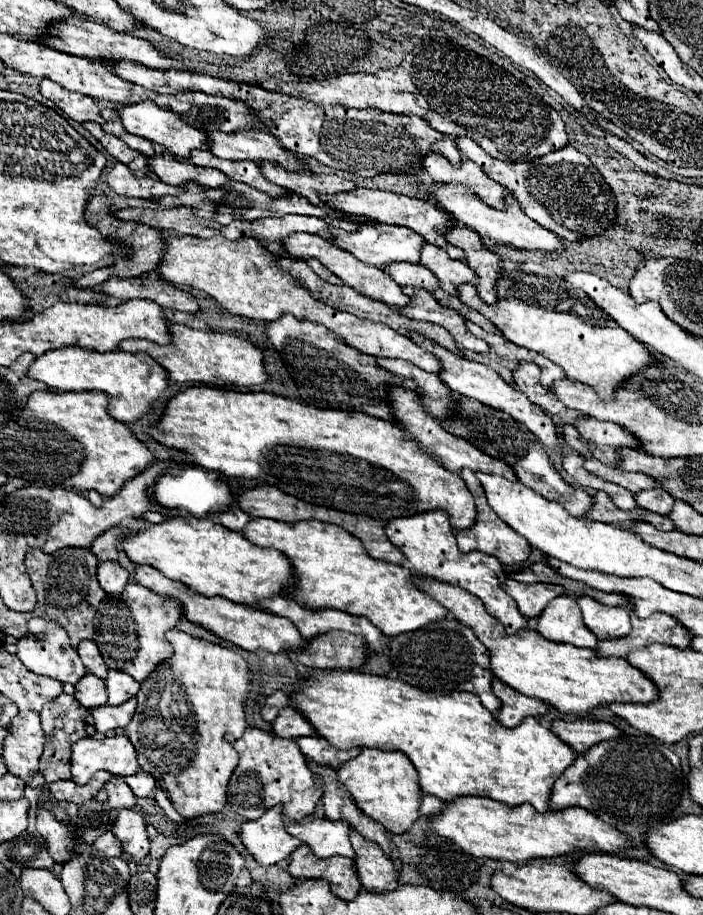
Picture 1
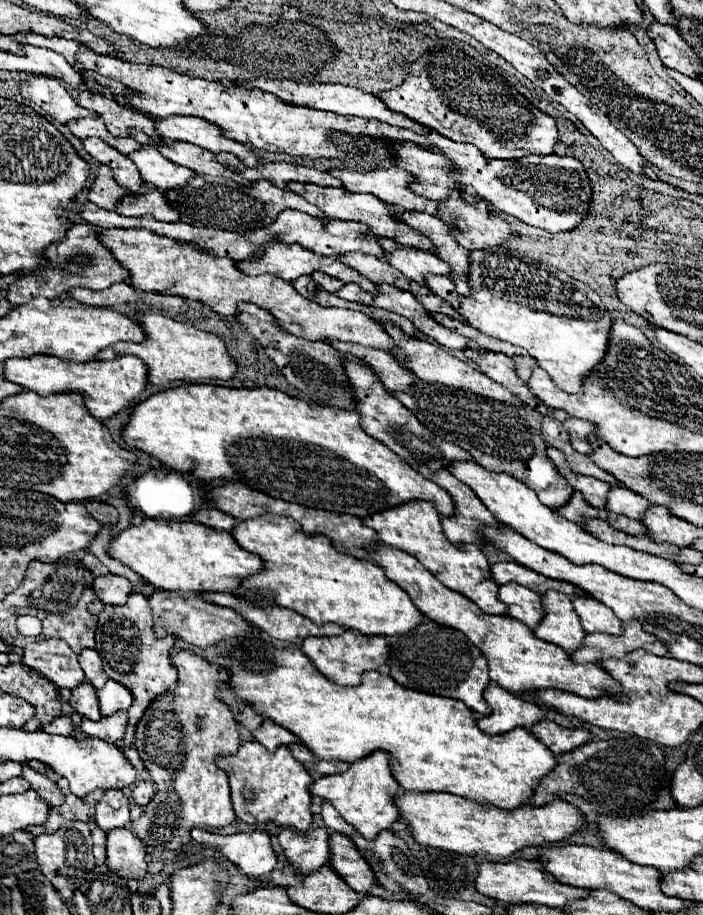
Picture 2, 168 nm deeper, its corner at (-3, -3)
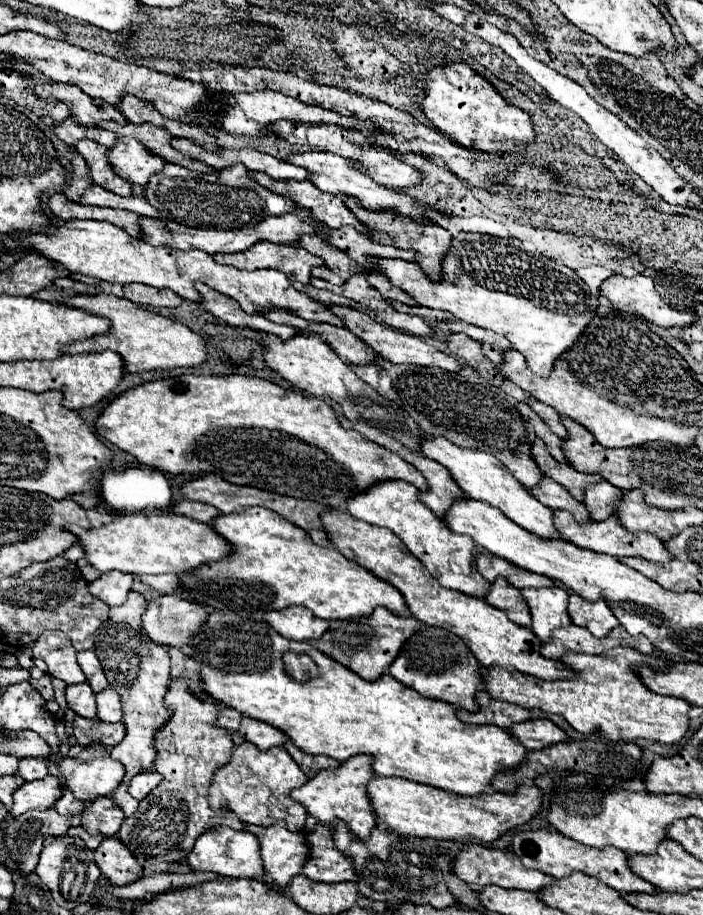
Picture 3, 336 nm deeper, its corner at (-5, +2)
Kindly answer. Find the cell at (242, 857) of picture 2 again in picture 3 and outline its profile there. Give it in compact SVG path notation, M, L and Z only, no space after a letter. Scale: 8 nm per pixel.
M220 827L220 829L210 829L204 831L188 855L188 865L192 869L200 871L214 871L220 875L228 877L250 877L250 879L264 879L266 881L266 871L262 865L262 855L260 855L260 845L258 837L248 833L248 831L234 831L230 827Z

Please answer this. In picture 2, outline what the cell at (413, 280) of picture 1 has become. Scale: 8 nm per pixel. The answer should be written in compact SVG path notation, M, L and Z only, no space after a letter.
M354 252L354 254L342 254L340 262L346 264L348 268L356 270L358 274L362 274L364 278L368 278L374 284L386 282L386 284L392 284L396 288L408 290L408 278L398 274L388 262L384 262L384 260L376 258L376 256Z

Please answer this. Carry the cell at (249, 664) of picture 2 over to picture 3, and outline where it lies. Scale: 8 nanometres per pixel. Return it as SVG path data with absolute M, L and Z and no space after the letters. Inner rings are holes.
M210 611L206 625L192 639L192 657L200 661L200 673L204 689L218 701L238 709L240 713L270 723L282 729L302 751L310 755L328 755L336 761L346 761L354 755L372 755L372 769L380 777L402 777L416 783L426 783L458 795L482 795L492 791L494 775L520 767L526 761L528 751L522 743L502 727L476 727L462 723L456 709L446 701L436 701L418 695L418 691L394 681L388 673L376 681L364 681L338 661L326 657L308 643L290 641L278 635L266 621L252 613L222 613ZM284 653L306 653L318 665L320 675L308 681L296 681L286 671Z

